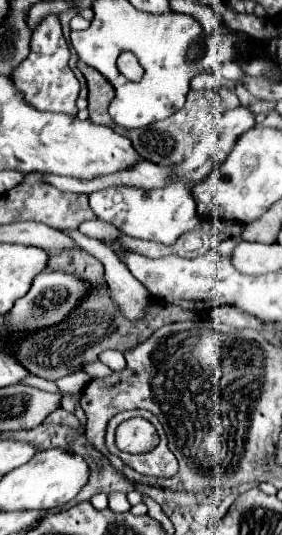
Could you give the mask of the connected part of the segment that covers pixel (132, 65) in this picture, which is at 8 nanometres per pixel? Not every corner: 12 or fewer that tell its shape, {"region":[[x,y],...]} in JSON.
{"region":[[131,52],[117,59],[120,73],[131,81],[139,81],[143,68]]}

